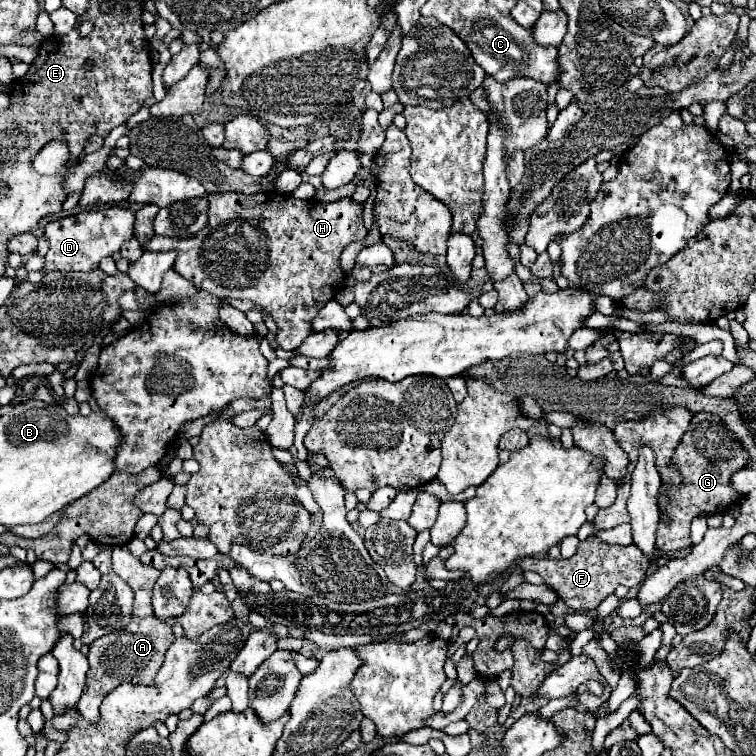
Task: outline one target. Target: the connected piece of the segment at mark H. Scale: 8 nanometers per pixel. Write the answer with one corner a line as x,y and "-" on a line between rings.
207,194
209,200
209,222
203,230
199,230
193,238
175,240
167,236
153,236
143,244
143,250
175,250
177,262
173,270
181,274
185,280
195,284
197,288
213,294
215,298
235,298
235,300
251,300
263,308
267,308
273,320
279,324
281,334
277,342
283,350
297,348
303,338
311,332
311,322
317,312
331,300
339,290
343,290
345,274
339,268
339,254
349,242
363,240
367,230
363,226
361,204
353,198
341,198
331,204
319,204
315,200
295,200
287,194

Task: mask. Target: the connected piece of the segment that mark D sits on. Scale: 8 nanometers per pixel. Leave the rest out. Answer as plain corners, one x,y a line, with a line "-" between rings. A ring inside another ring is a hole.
107,208
95,212
79,212
75,216
49,222
45,226
45,238
49,242
45,268
61,272
95,270
103,258
117,254
121,244
133,236
133,220
135,216
127,208

